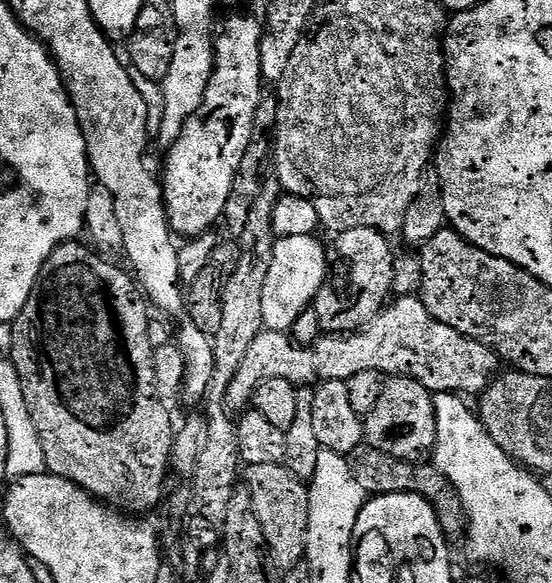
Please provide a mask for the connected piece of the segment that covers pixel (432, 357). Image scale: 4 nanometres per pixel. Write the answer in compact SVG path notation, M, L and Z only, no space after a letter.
M412 294L412 296L402 297L401 300L395 300L393 299L383 312L379 312L360 331L349 334L324 334L307 346L293 340L288 332L267 330L260 332L258 338L254 338L254 343L250 345L250 350L246 350L246 358L242 358L242 366L238 366L234 374L234 382L230 382L226 401L229 409L247 409L251 405L252 395L258 390L258 386L262 386L262 382L270 382L270 378L286 378L286 382L297 386L312 386L326 380L347 381L362 370L378 370L387 377L414 378L422 382L422 386L426 386L433 394L454 392L468 398L479 397L492 385L493 380L497 379L502 368L502 361L494 349L474 338L466 338L458 334L458 330L450 330L450 326L435 320L430 310L426 310L426 306L420 301L419 295Z

